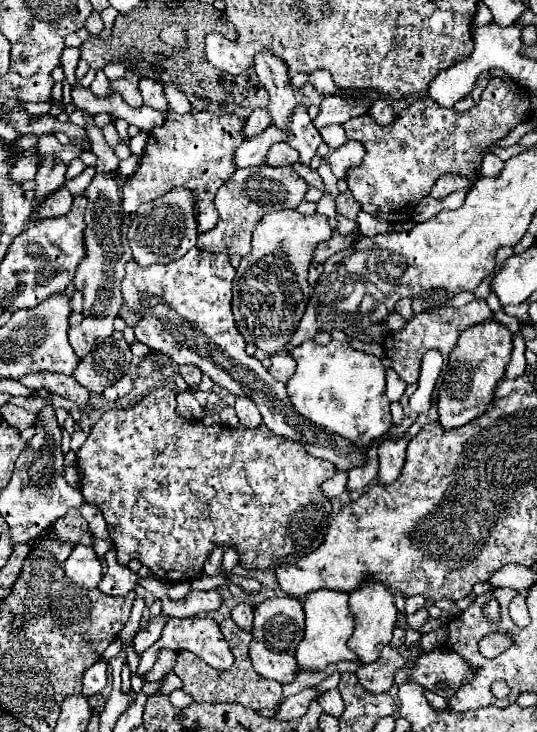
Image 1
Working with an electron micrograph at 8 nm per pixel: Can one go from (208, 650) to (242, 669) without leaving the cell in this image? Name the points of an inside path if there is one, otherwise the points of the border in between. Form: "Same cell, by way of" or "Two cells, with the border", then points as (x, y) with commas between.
Two cells, with the border (189, 651), (189, 654), (194, 654), (197, 658), (203, 659), (210, 667), (213, 667), (213, 670), (229, 671), (235, 659), (228, 640), (224, 637)

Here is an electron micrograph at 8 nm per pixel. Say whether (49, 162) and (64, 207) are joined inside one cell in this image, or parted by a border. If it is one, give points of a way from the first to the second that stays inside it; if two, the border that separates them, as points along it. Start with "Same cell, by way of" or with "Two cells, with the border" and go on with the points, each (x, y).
Two cells, with the border (36, 205), (40, 204), (41, 200), (48, 197), (50, 193), (57, 191), (66, 184)

